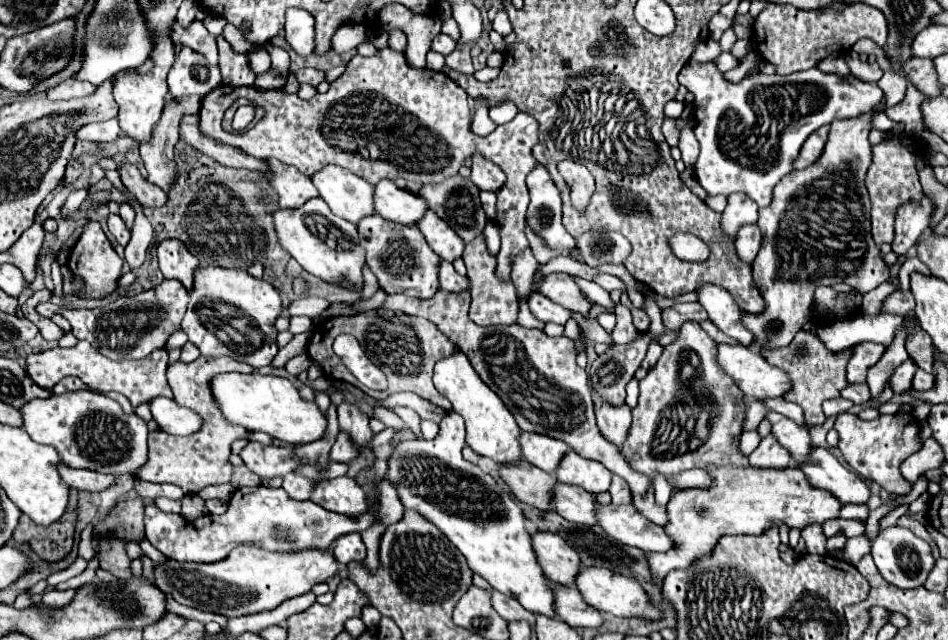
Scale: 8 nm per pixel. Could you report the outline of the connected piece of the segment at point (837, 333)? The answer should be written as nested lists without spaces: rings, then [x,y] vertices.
[[[879,313],[875,316],[860,314],[849,321],[833,321],[829,325],[825,323],[815,331],[815,335],[829,347],[829,351],[841,351],[853,347],[859,341],[883,343],[887,347],[903,319],[905,317],[893,313]]]

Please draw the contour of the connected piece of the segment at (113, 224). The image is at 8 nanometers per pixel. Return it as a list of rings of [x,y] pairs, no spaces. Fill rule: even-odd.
[[[109,215],[107,217],[107,227],[123,247],[129,243],[129,231],[127,231],[127,227],[125,227],[125,223],[119,215]]]

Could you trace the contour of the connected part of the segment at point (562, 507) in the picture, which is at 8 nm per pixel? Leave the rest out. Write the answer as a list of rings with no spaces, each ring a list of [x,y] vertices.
[[[557,483],[555,489],[557,491],[553,495],[553,507],[561,517],[573,523],[597,525],[597,517],[595,517],[597,503],[593,495],[589,495],[581,487],[563,485],[563,483]]]

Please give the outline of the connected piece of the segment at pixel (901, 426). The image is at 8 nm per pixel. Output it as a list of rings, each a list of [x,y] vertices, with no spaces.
[[[841,413],[835,419],[835,431],[839,433],[839,451],[843,459],[865,479],[879,483],[891,495],[909,495],[913,483],[901,475],[901,463],[917,453],[923,447],[921,427],[919,421],[911,413],[895,413],[895,415],[881,415],[873,421],[861,421],[857,415]]]

